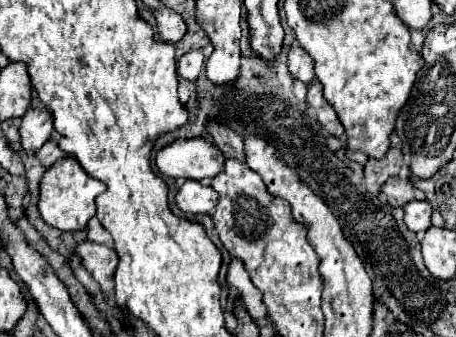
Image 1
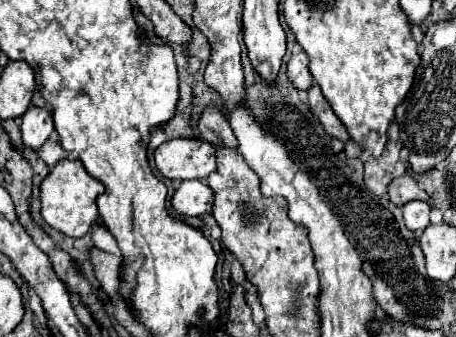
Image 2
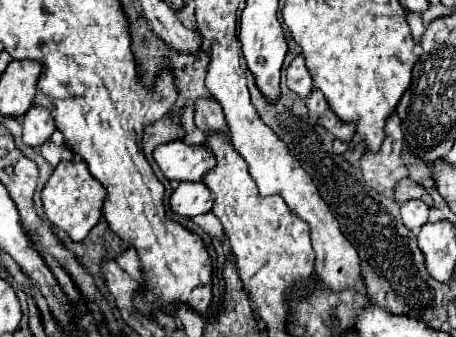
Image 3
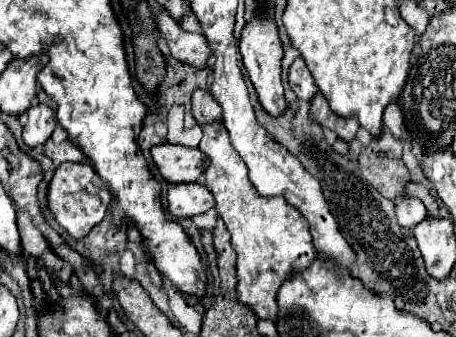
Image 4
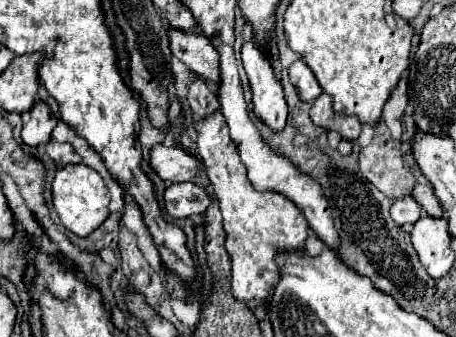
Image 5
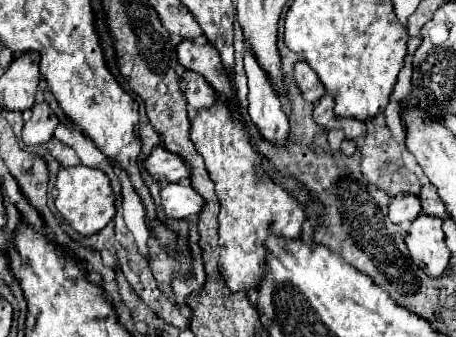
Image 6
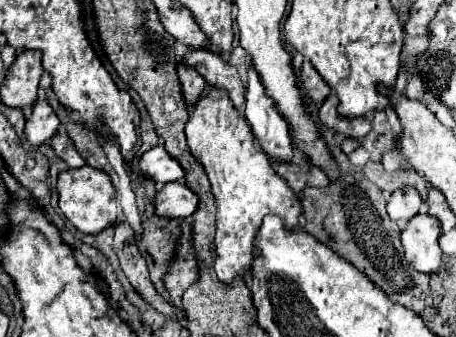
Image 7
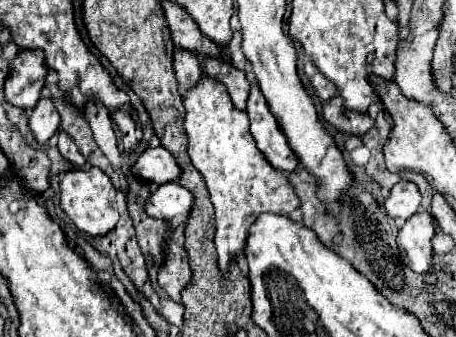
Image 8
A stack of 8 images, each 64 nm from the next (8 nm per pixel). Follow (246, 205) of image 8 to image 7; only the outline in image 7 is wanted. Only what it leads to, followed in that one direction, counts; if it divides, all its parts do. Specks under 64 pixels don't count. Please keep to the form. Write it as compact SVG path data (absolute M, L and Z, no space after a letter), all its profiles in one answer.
M208 86L204 98L192 108L186 124L186 138L190 152L204 166L212 192L218 202L216 214L216 276L222 282L232 282L250 274L254 260L254 240L260 222L266 214L282 218L288 230L298 226L302 204L292 188L280 178L262 150L254 148L254 136L248 122L236 112L232 100L224 90Z

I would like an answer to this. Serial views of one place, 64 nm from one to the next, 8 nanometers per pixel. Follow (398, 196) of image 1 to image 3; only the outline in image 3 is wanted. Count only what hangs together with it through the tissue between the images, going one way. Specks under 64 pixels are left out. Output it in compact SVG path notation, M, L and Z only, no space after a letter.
M410 178L400 180L400 184L396 184L394 200L396 200L398 204L402 204L402 202L408 202L408 200L412 200L412 198L424 200L428 206L432 206L432 198L430 198L430 194L428 194L428 192L426 192L426 190L424 190L420 184L412 182Z

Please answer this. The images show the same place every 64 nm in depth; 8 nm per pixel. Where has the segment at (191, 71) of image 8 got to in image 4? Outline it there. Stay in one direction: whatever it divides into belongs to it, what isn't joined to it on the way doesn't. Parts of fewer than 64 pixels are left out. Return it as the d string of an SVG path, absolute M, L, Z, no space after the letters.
M196 90L192 96L192 116L196 118L198 126L206 126L222 120L222 108L208 90Z

